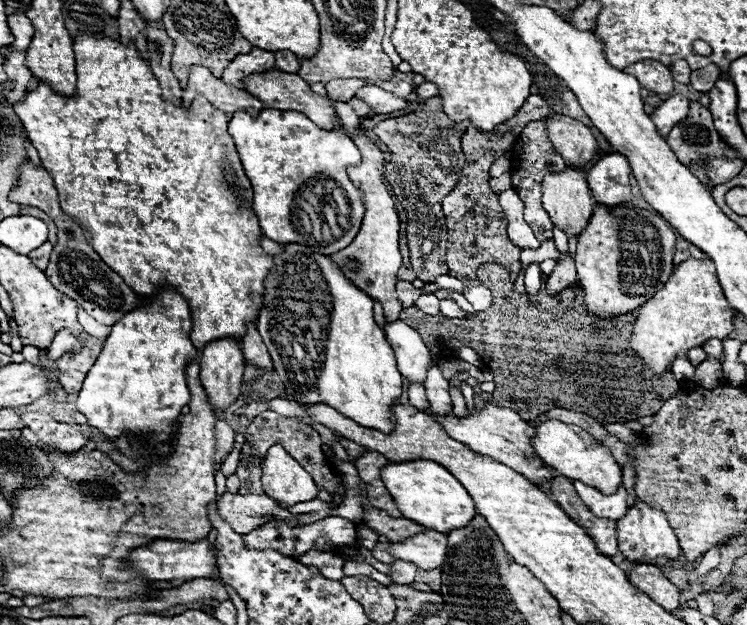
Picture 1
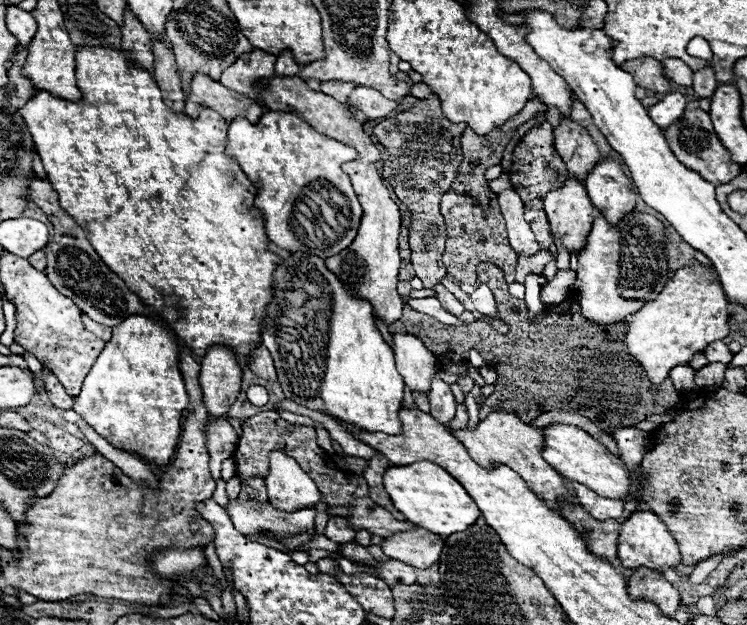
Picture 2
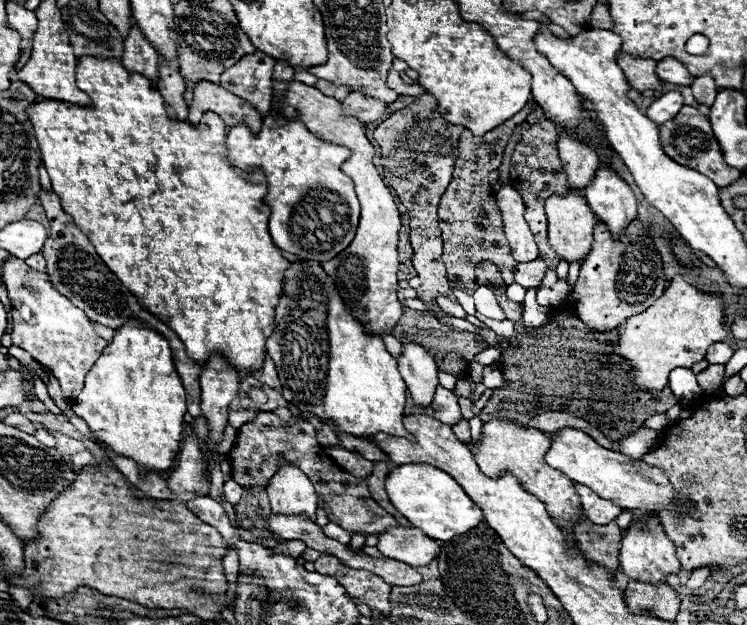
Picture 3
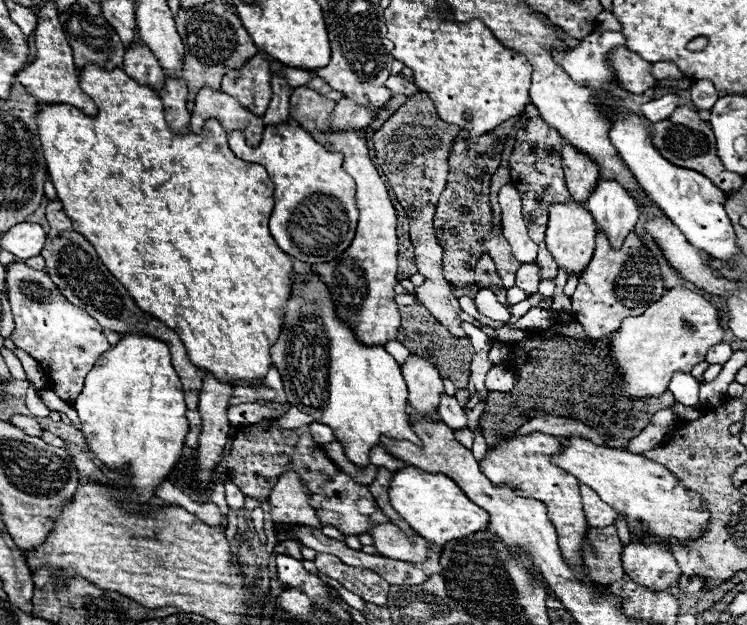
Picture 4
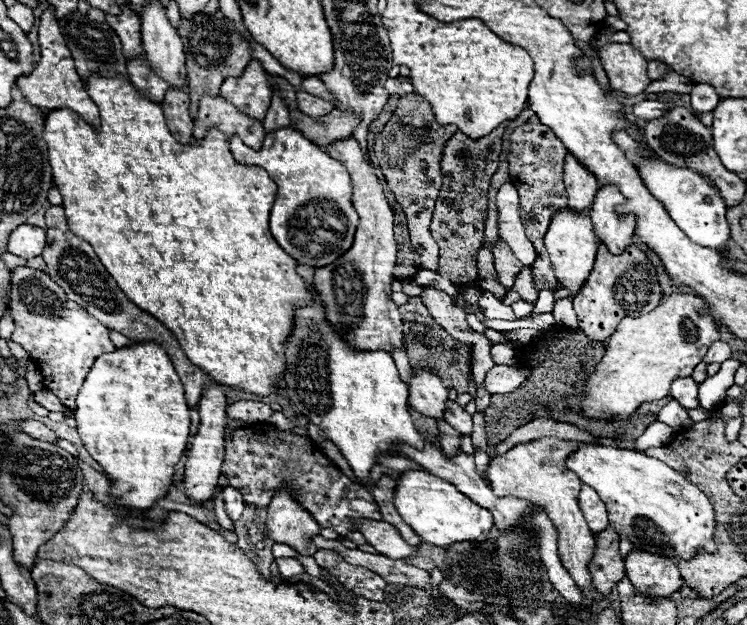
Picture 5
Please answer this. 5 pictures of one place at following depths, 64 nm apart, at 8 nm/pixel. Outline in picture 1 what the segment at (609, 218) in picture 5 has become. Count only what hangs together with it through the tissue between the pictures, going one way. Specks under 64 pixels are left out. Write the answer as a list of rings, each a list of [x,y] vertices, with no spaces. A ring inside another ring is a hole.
[[[616,152],[602,156],[588,170],[588,188],[596,204],[604,204],[608,208],[628,204],[632,200],[630,164]]]

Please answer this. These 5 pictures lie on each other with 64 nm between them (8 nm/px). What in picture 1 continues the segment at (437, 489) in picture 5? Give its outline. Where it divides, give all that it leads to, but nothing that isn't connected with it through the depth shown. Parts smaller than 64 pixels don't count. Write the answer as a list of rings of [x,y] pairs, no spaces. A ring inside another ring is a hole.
[[[432,460],[388,464],[388,468],[384,468],[382,472],[382,482],[394,498],[402,516],[428,530],[446,534],[464,528],[478,514],[474,508],[474,500],[468,496],[464,486],[446,468]]]

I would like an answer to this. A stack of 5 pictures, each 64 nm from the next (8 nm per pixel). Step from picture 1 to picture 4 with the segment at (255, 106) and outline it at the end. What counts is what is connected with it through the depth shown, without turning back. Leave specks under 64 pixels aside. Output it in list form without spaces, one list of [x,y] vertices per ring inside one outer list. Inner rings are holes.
[[[202,88],[196,96],[196,108],[192,112],[190,130],[194,134],[200,134],[204,122],[210,118],[218,120],[226,132],[240,130],[250,146],[256,146],[262,140],[262,132],[264,132],[262,118],[254,116],[252,112],[248,112],[246,108],[236,104],[236,100],[232,96],[228,96],[220,90]]]

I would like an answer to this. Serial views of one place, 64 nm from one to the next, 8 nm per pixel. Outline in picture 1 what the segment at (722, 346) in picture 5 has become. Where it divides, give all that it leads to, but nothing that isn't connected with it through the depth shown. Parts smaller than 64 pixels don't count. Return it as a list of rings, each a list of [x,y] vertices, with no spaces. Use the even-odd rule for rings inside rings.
[[[718,338],[708,340],[702,348],[708,354],[708,358],[716,358],[716,360],[722,360],[724,358],[724,354],[722,354],[722,340],[718,340]]]

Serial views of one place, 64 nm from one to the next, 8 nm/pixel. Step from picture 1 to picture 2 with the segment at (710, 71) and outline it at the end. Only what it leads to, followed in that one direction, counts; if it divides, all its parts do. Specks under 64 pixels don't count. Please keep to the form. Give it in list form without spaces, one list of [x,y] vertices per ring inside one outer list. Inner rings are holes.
[[[704,68],[694,74],[692,88],[698,94],[698,98],[712,98],[712,92],[716,90],[716,86],[718,86],[718,82],[714,80],[712,68]]]

